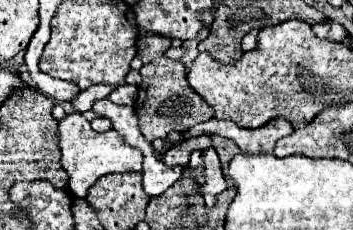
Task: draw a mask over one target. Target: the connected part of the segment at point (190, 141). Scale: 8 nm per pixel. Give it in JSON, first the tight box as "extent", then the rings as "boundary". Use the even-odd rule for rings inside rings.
{"extent":[164,135,212,166],"boundary":[[[208,135],[186,138],[186,140],[170,146],[170,150],[164,152],[164,164],[168,164],[168,166],[186,166],[188,160],[190,160],[190,154],[194,150],[206,150],[210,146],[212,146],[212,143]]]}

